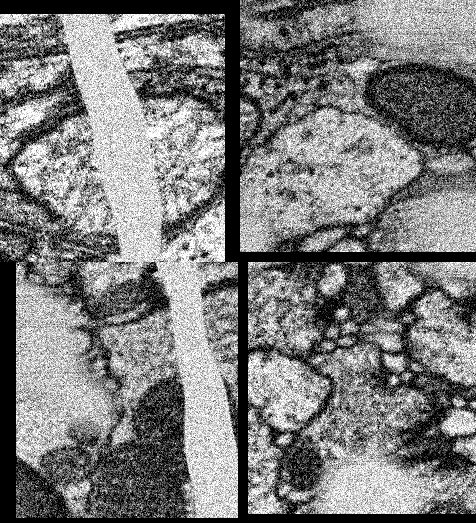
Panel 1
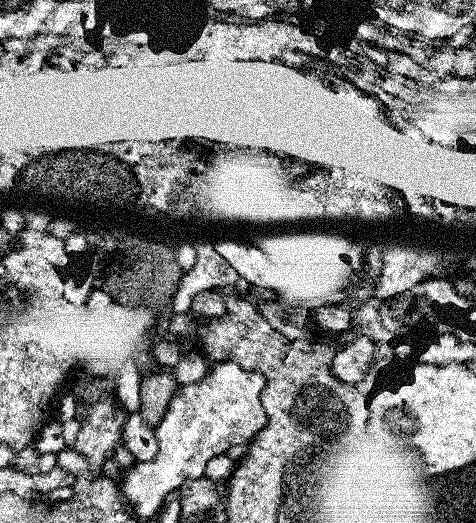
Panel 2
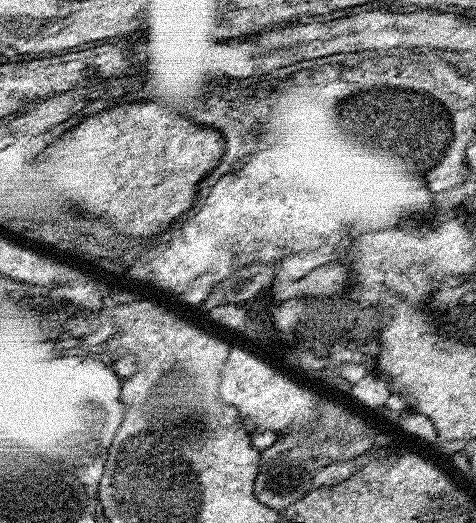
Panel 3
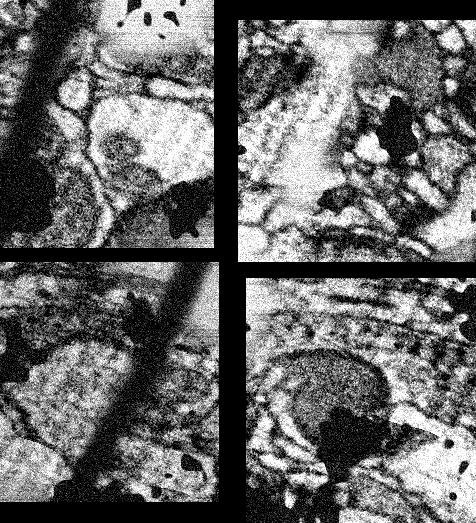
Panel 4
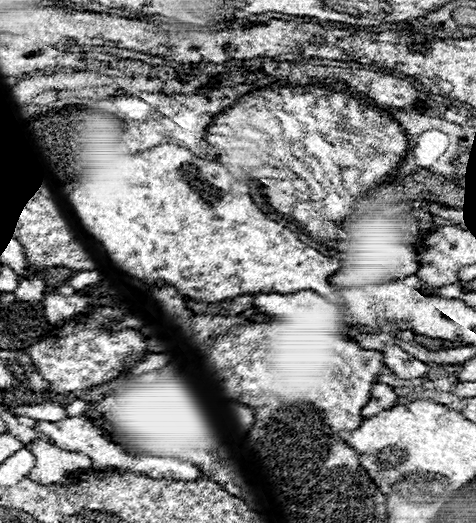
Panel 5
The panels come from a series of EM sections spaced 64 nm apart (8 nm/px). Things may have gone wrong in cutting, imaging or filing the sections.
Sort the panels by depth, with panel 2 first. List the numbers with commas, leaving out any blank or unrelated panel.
2, 4, 3, 1, 5

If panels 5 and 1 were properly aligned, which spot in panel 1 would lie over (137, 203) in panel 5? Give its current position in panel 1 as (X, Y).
(355, 163)

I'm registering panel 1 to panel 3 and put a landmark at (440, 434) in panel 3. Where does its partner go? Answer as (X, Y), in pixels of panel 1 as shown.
(471, 399)

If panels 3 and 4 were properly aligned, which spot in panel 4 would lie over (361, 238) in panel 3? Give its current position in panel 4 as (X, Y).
(399, 519)

